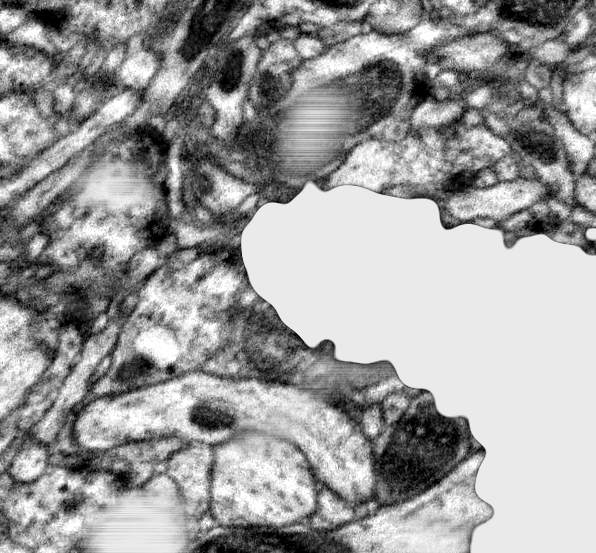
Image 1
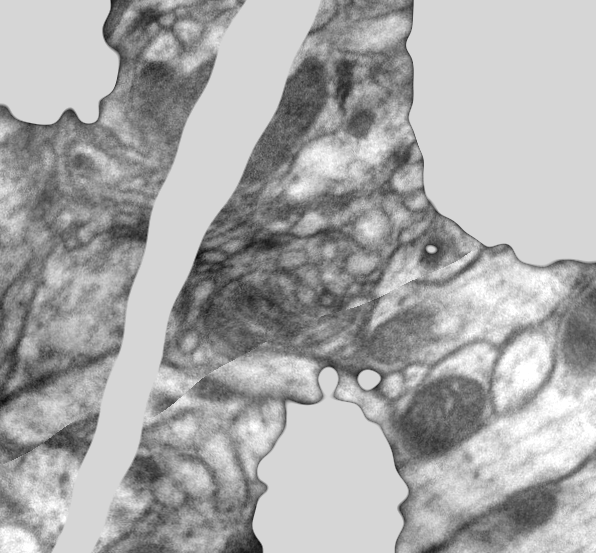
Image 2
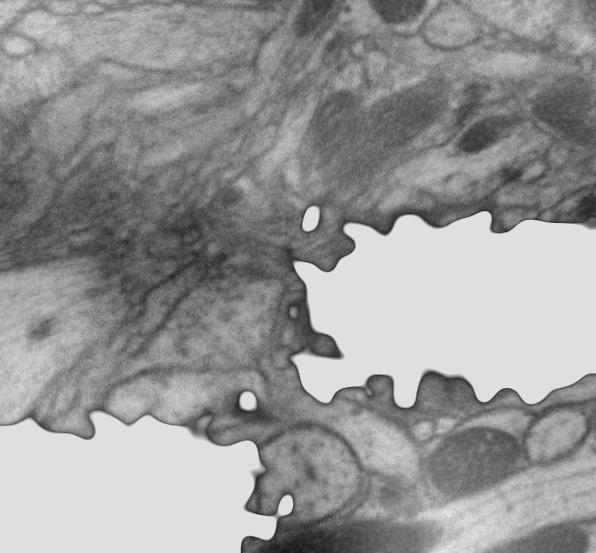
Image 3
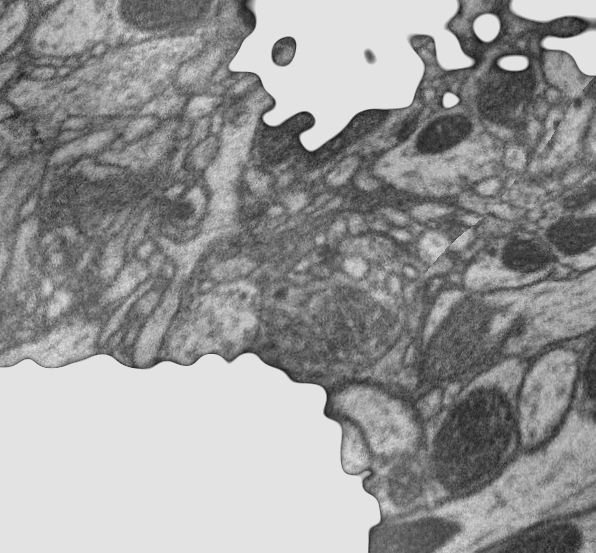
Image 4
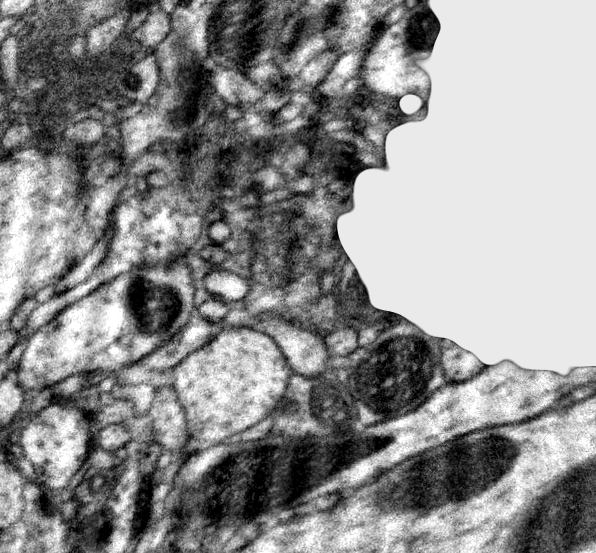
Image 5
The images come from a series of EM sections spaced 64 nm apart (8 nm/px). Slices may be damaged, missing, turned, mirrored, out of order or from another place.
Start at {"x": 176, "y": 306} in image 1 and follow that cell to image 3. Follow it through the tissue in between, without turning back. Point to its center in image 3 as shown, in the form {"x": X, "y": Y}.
{"x": 228, "y": 321}

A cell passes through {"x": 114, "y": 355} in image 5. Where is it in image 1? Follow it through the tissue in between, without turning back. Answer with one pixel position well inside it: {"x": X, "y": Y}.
{"x": 203, "y": 409}

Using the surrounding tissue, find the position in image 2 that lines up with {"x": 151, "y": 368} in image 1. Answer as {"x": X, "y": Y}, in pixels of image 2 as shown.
{"x": 63, "y": 358}

